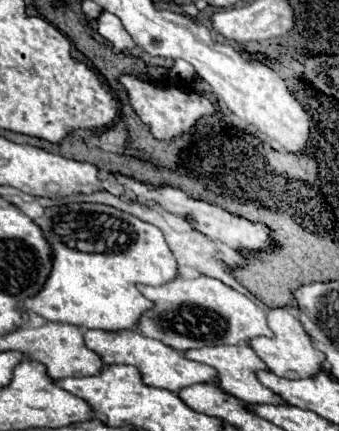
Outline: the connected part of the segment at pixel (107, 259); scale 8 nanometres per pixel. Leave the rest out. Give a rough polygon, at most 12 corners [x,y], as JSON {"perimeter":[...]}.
{"perimeter":[[104,204],[34,220],[54,250],[24,308],[132,330],[178,278],[162,232]]}

